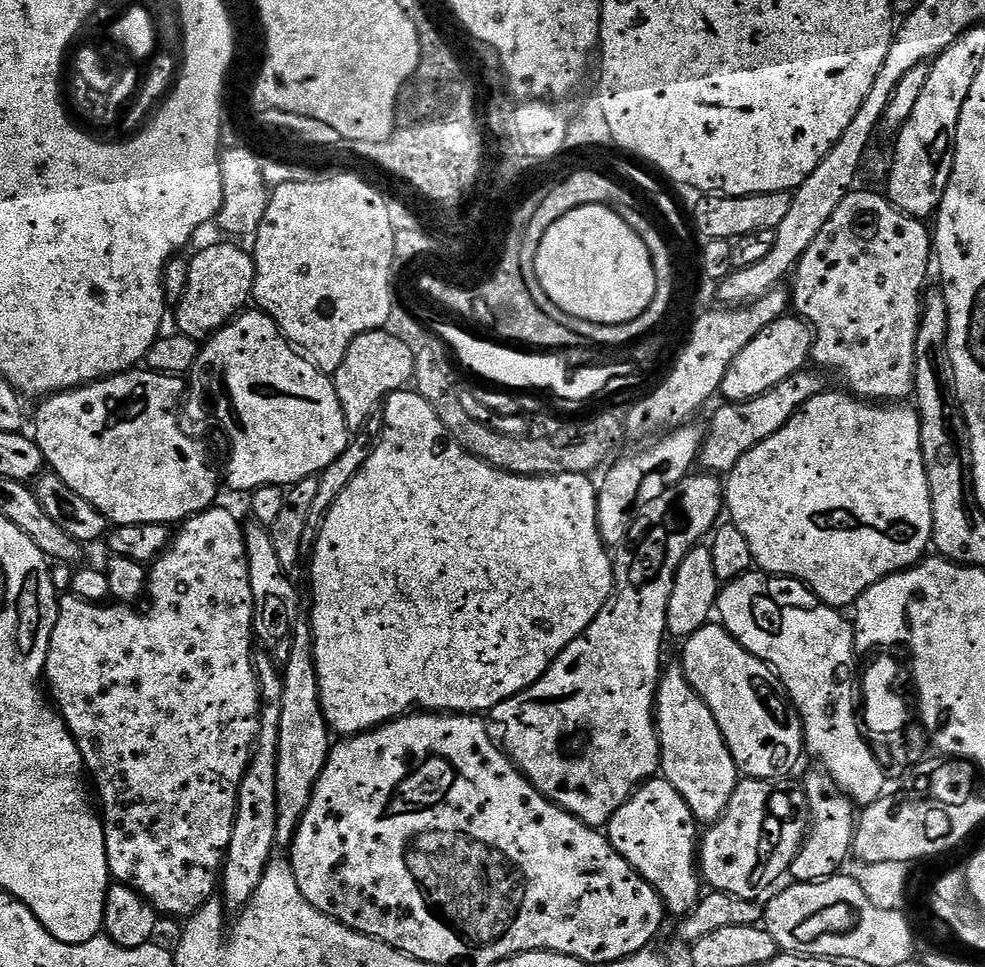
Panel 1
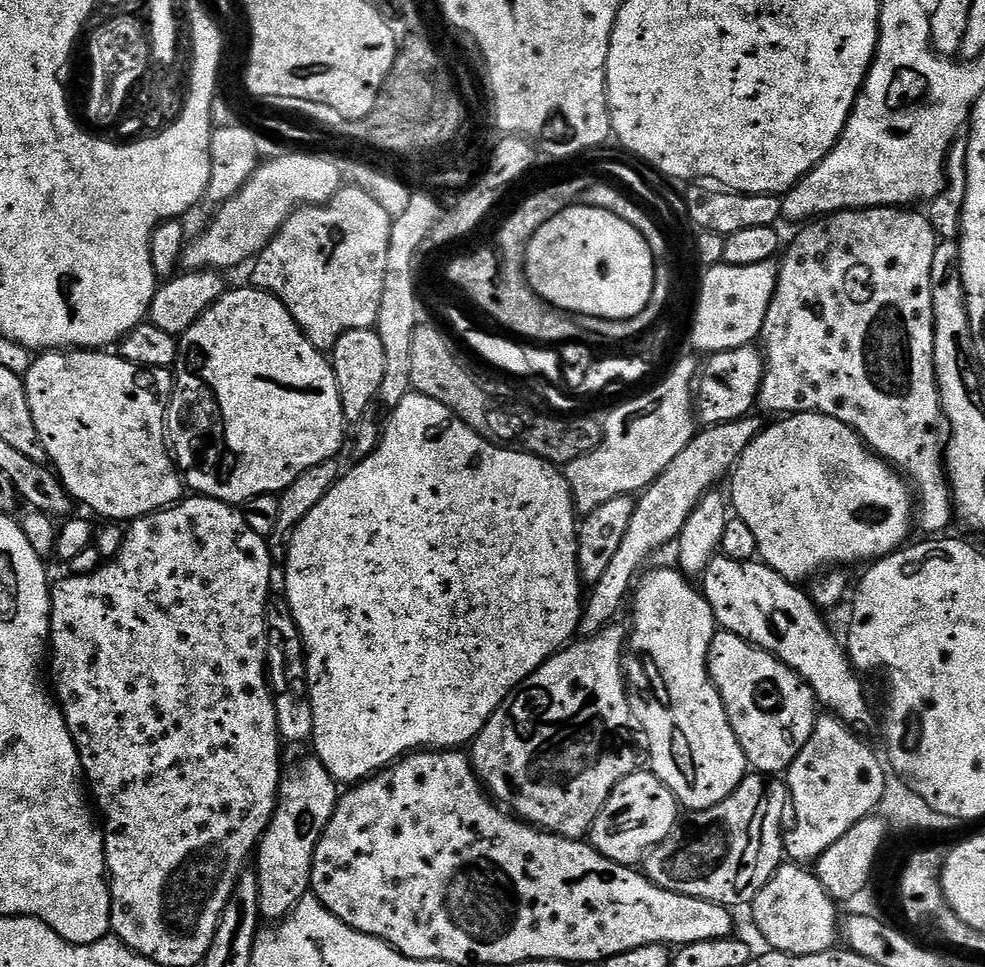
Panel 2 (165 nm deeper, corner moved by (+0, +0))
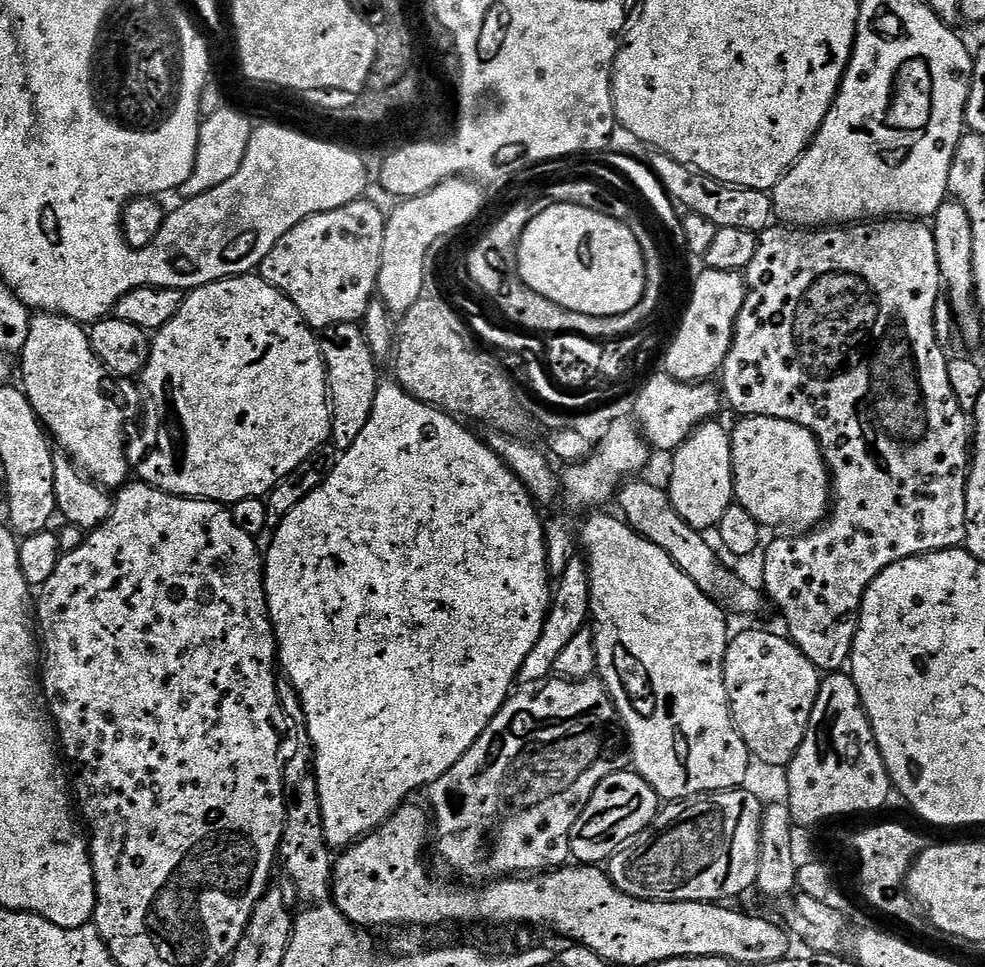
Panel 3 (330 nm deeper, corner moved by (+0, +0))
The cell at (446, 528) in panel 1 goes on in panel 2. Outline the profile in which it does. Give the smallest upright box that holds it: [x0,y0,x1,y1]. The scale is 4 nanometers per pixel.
[282,392,585,786]

